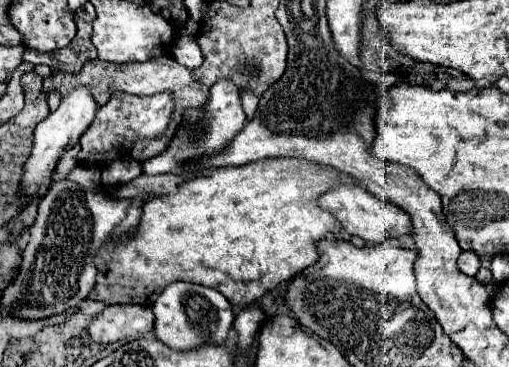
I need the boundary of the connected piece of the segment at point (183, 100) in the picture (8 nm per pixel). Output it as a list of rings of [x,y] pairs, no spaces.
[[[155,57],[155,59],[149,59],[149,61],[143,61],[143,63],[123,63],[123,65],[115,65],[115,63],[105,63],[105,61],[89,61],[85,63],[85,67],[71,75],[71,73],[63,73],[63,71],[53,71],[51,77],[47,77],[43,81],[43,91],[45,95],[49,95],[51,91],[59,93],[61,97],[69,95],[73,89],[85,85],[91,95],[95,97],[97,105],[103,107],[109,97],[115,93],[115,91],[121,91],[121,93],[131,93],[131,95],[139,95],[139,97],[145,97],[145,95],[155,95],[155,93],[171,93],[173,101],[175,101],[175,107],[173,107],[173,117],[171,117],[171,123],[167,127],[167,131],[161,135],[161,137],[155,137],[155,139],[141,139],[141,141],[135,141],[133,145],[133,153],[131,157],[137,159],[139,163],[143,163],[147,157],[151,159],[153,155],[159,155],[163,149],[165,149],[165,141],[163,137],[169,133],[173,135],[173,129],[177,129],[177,125],[181,123],[181,115],[187,107],[201,107],[203,103],[207,103],[207,97],[209,97],[209,89],[207,87],[201,87],[193,77],[191,77],[191,71],[183,65],[179,65],[173,57]]]

